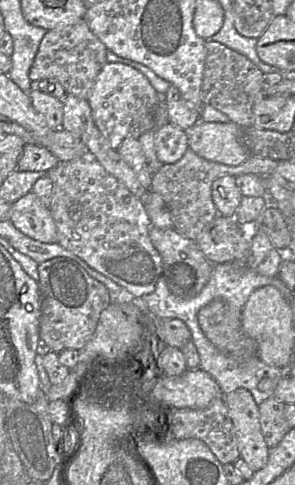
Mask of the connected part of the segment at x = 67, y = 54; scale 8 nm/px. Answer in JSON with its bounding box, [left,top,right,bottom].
[29,21,107,100]

